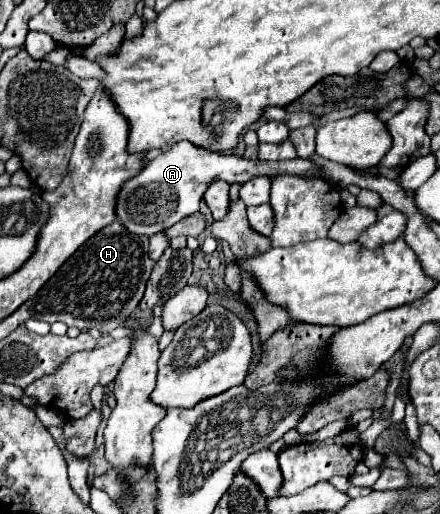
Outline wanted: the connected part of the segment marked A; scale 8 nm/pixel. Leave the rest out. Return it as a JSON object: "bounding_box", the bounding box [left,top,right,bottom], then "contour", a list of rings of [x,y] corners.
{"bounding_box":[115,141,323,235],"contour":[[[179,141],[165,153],[157,155],[153,161],[143,167],[137,177],[127,181],[119,195],[115,213],[121,225],[135,235],[155,235],[167,231],[181,219],[187,219],[199,211],[199,199],[207,191],[207,187],[223,179],[227,183],[245,183],[255,175],[299,175],[299,177],[323,177],[319,167],[309,159],[291,159],[291,161],[247,161],[237,155],[223,155],[223,153],[205,153],[205,149],[191,145],[189,141]]]}

